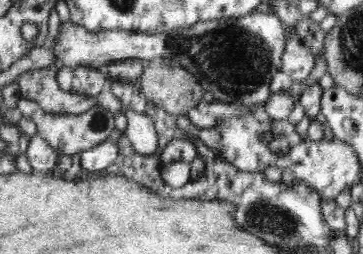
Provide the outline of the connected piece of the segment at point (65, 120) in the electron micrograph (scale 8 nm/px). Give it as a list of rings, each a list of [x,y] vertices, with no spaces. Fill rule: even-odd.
[[[20,94],[17,107],[23,116],[30,117],[36,123],[37,135],[42,137],[58,155],[74,155],[89,151],[92,147],[104,143],[115,128],[116,113],[105,108],[103,105],[92,106],[88,111],[78,115],[56,115],[49,114],[42,109],[38,102],[26,99]]]

